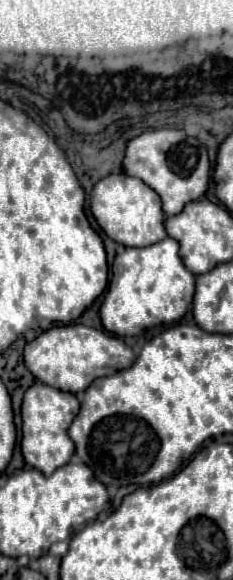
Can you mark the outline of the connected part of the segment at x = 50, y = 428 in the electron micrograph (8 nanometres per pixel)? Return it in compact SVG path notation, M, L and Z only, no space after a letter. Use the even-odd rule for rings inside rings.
M36 381L24 395L22 403L22 455L30 467L38 467L44 475L68 463L74 455L74 443L68 437L68 427L78 415L80 403L72 393Z

